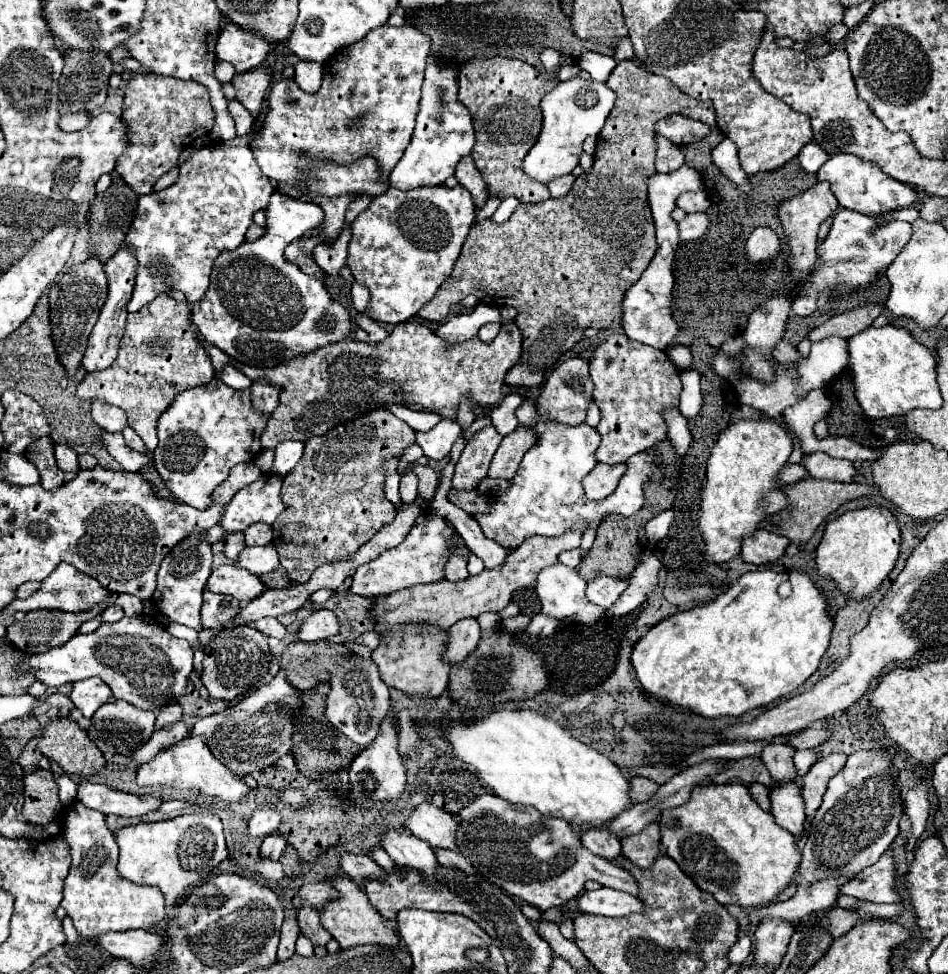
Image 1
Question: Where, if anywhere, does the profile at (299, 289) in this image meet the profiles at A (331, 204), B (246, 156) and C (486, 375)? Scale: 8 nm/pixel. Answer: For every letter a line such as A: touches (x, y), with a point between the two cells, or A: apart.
A: touches (318, 206)
B: touches (212, 268)
C: touches (289, 359)

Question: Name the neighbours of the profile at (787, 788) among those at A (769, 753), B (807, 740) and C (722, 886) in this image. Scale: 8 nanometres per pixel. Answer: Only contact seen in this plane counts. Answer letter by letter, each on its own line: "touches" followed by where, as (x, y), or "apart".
A: touches (784, 780)
B: apart
C: touches (780, 825)

